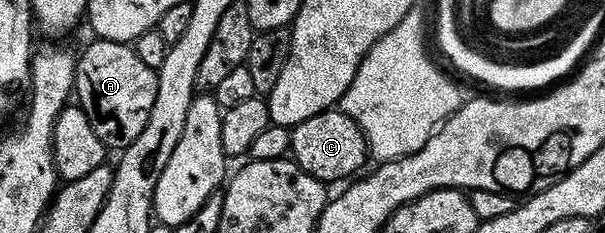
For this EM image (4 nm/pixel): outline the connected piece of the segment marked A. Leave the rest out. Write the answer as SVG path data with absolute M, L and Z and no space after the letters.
M90 39L90 44L76 57L75 100L99 134L106 149L124 150L147 126L151 106L155 106L157 73L148 59L135 54L128 43L120 40Z

